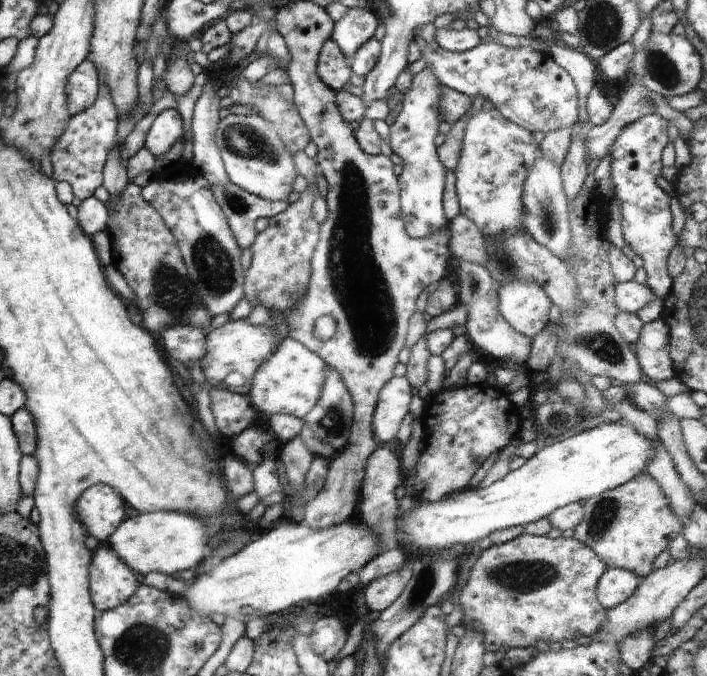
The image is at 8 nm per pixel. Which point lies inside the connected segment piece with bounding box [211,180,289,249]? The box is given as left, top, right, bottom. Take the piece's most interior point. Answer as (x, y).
(242, 209)

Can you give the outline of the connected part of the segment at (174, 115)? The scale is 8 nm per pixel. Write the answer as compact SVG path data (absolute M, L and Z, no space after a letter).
M177 109L160 112L148 130L144 146L156 158L165 154L180 138L186 137L183 123Z

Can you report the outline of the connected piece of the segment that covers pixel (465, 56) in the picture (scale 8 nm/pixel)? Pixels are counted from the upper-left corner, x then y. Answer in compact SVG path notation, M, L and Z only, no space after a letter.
M418 41L421 59L430 68L440 84L492 102L504 118L511 120L531 133L547 133L554 129L574 127L578 120L578 93L572 77L560 68L549 53L542 53L531 46L507 47L494 42L482 42L464 52L431 48Z

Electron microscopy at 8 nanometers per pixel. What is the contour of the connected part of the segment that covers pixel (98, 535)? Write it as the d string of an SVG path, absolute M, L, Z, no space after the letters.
M95 484L84 490L76 502L76 513L86 535L107 544L110 535L124 520L124 500L111 486Z

